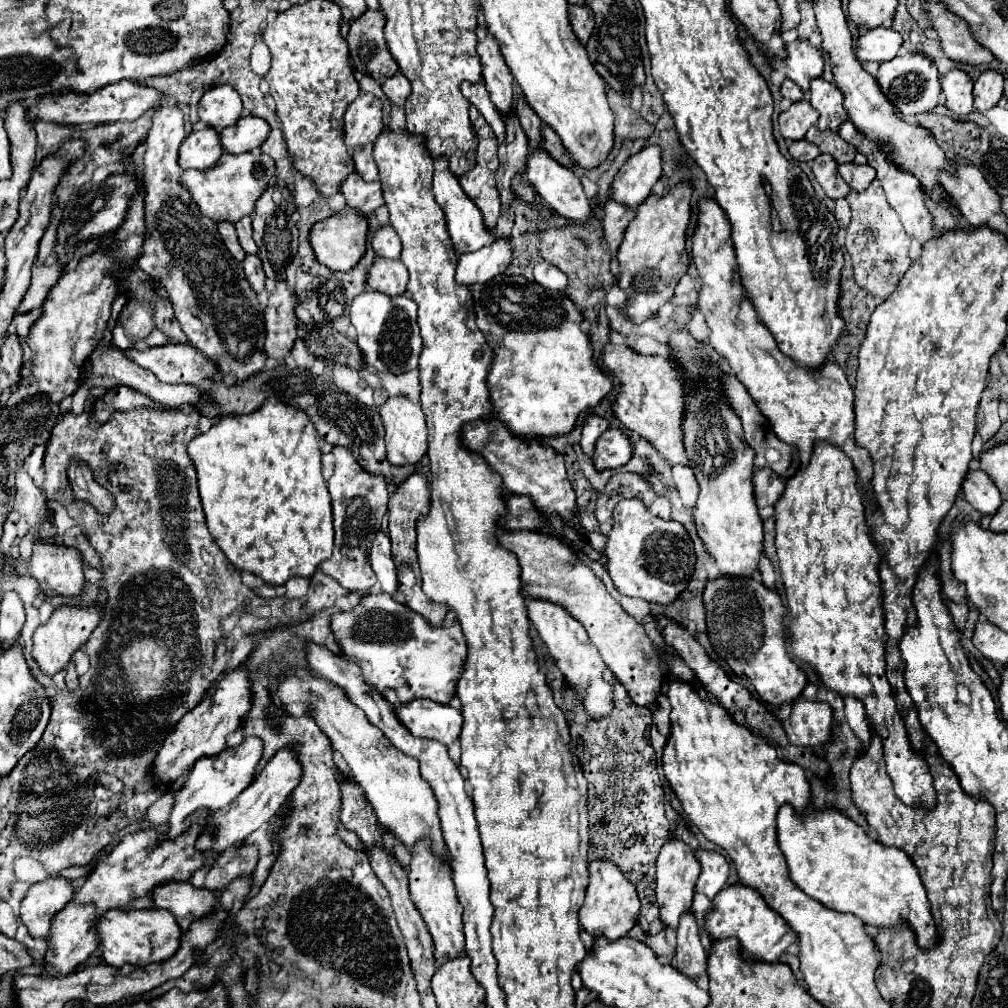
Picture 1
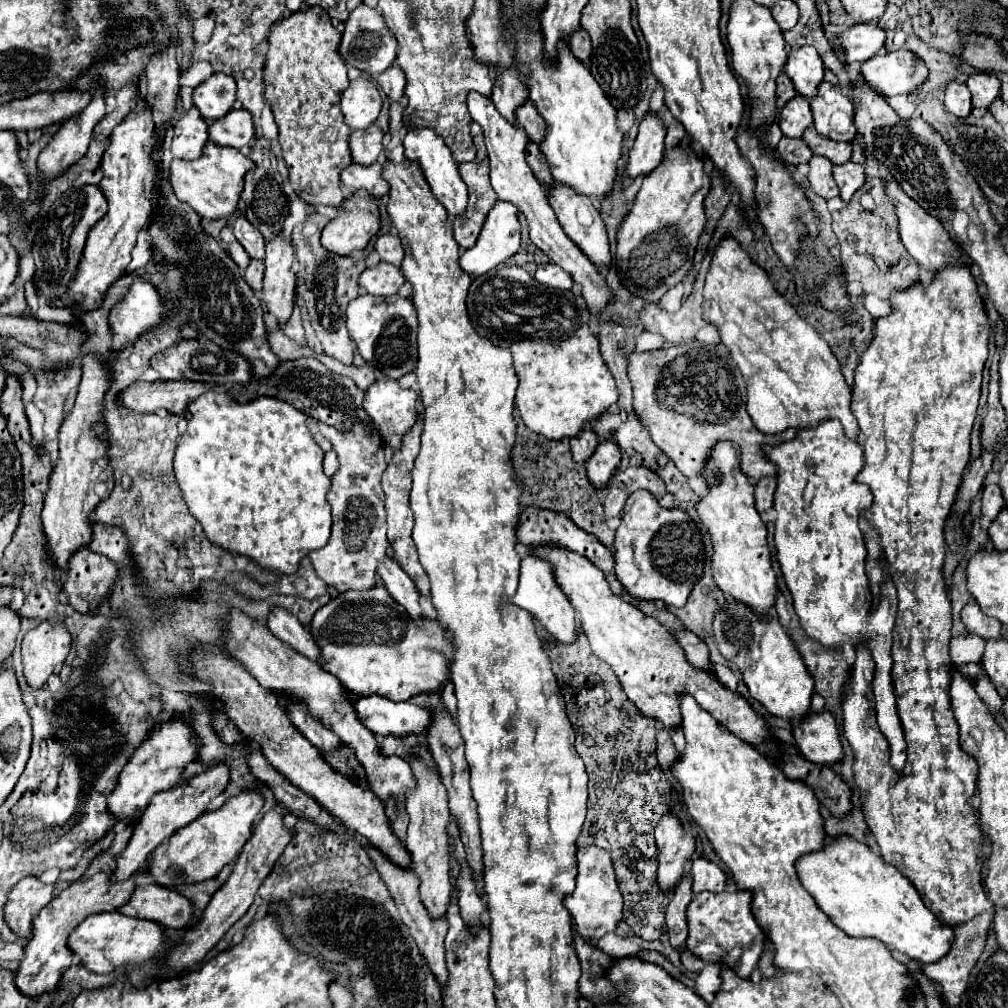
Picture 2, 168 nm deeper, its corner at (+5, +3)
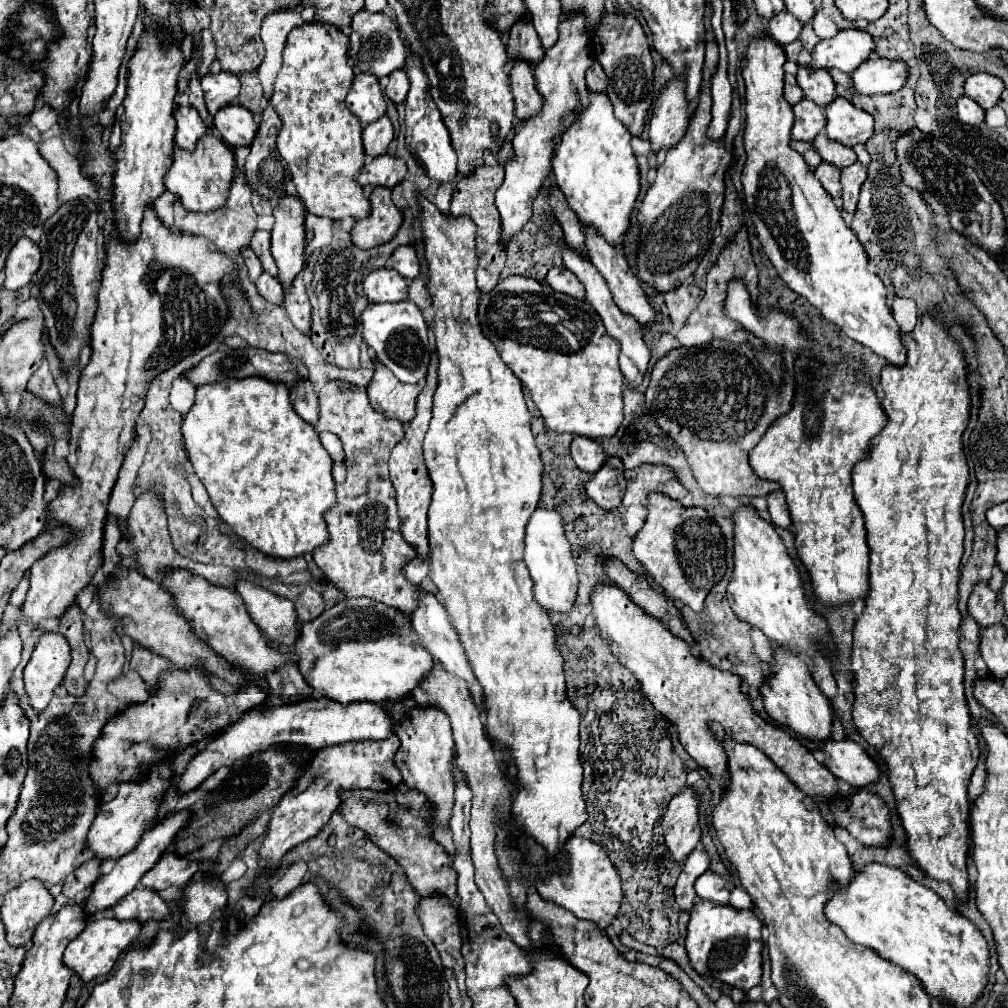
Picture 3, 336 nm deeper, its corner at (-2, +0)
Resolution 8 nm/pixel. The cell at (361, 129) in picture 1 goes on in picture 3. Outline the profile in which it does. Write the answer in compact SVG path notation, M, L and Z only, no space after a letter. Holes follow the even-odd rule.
M367 72L355 74L355 82L345 102L347 108L359 118L363 126L385 116L385 98L383 98L383 90L379 88L379 80L377 76L371 76Z

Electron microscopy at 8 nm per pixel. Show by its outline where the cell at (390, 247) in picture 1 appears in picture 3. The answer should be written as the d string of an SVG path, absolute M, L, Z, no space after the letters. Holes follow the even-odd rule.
M409 244L409 246L399 246L393 256L391 256L391 266L405 278L413 280L417 274L419 274L419 258L415 254L415 248Z

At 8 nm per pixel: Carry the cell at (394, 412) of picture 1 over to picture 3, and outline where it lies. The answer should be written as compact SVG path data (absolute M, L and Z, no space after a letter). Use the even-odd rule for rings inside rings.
M375 364L375 376L367 386L371 406L387 418L409 424L415 416L415 404L421 388L417 384L401 384L383 364Z

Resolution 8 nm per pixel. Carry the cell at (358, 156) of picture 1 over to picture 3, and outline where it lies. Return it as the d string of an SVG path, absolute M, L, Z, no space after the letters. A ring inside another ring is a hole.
M383 116L381 120L367 124L363 128L363 148L365 148L365 156L367 158L377 158L387 154L387 146L393 140L393 126L391 120L387 116Z

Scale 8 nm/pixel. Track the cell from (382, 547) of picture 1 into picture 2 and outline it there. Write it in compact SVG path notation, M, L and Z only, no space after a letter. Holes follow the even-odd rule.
M386 557L382 563L380 563L380 569L378 573L382 575L382 581L384 581L384 587L388 589L388 593L400 603L406 607L408 615L418 621L424 617L422 613L422 607L420 607L420 593L414 585L414 581L408 577L408 573L390 557Z

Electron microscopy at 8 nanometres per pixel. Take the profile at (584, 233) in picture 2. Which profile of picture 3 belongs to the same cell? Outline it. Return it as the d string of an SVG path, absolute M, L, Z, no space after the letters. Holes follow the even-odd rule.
M581 224L581 230L583 230L583 236L585 236L585 246L587 246L587 252L589 252L589 260L591 260L591 264L599 270L599 274L607 280L615 304L617 304L623 312L635 316L637 322L641 322L641 324L651 322L653 316L655 316L655 312L653 312L651 304L647 302L647 296L645 296L641 284L639 284L637 276L631 272L627 260L625 260L623 254L619 252L619 248L615 248L613 244L607 244L607 240L603 240L603 236L595 236L595 232L591 232L591 228L583 228L583 224Z

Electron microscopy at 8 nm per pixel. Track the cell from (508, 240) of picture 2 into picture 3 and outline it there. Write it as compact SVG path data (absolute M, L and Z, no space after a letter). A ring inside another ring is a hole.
M573 12L571 16L563 14L563 20L559 22L559 40L551 50L545 52L545 58L535 68L535 82L537 90L543 94L545 104L541 112L515 128L515 134L511 138L515 156L505 166L505 182L497 190L497 210L501 216L501 242L509 244L517 232L523 230L523 226L531 218L531 204L543 186L545 176L551 170L551 156L553 146L559 140L559 134L563 134L563 128L571 124L573 112L577 108L587 106L587 84L585 84L585 70L593 62L593 54L589 48L589 32L585 30L585 16L583 12Z

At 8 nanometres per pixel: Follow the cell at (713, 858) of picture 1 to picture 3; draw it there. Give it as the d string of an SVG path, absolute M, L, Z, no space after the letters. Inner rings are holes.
M713 870L703 872L695 880L695 890L701 902L691 910L691 920L687 928L685 948L691 960L691 966L709 978L721 980L729 986L751 990L761 982L761 960L763 960L763 924L753 910L737 910L733 906L719 906L729 902L729 888L721 874ZM711 900L711 902L709 902ZM717 902L717 904L715 904Z

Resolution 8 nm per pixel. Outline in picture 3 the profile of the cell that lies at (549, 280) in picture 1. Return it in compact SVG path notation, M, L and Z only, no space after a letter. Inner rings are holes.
M563 266L551 268L547 272L545 282L551 288L555 288L557 292L563 292L563 294L569 294L569 296L575 296L575 298L585 298L585 290L583 290L583 284L579 282L579 278L575 278L575 274L569 272Z

